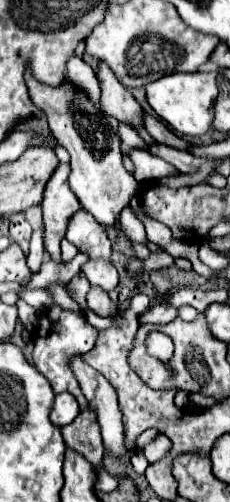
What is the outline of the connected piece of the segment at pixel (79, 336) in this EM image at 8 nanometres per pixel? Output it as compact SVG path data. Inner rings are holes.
M54 306L46 312L42 312L40 316L42 318L40 318L36 334L34 334L34 366L48 378L55 395L68 390L78 400L80 410L84 412L88 404L86 404L86 398L82 394L82 388L80 388L70 364L72 364L72 358L82 356L94 348L96 338L98 338L98 330L94 326L90 326L84 316L78 316L78 314L64 310L60 306Z

